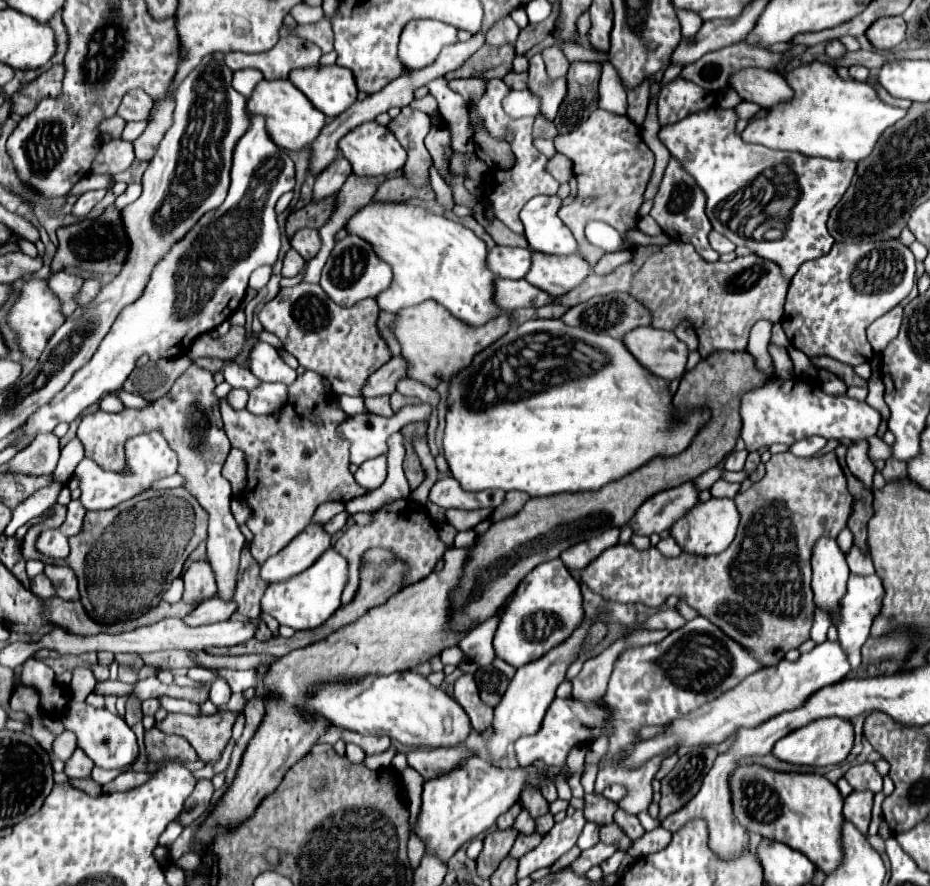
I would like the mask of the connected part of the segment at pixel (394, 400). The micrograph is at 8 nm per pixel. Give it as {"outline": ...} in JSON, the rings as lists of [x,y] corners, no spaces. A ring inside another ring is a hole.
{"outline":[[[394,391],[394,395],[390,395],[390,403],[392,403],[394,411],[400,411],[404,405],[420,405],[420,399],[418,397],[406,397],[406,395]]]}

